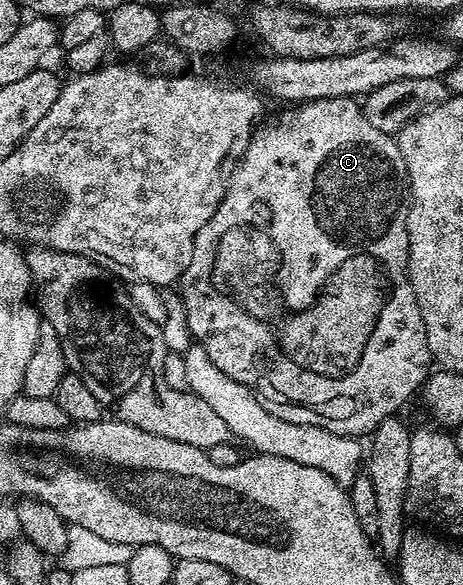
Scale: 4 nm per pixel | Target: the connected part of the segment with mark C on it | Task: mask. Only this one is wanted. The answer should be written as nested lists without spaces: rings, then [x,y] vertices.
[[[322,98],[313,102],[301,102],[295,108],[288,108],[288,111],[281,116],[277,122],[272,122],[269,126],[261,125],[259,129],[253,133],[248,140],[248,145],[243,147],[240,163],[236,166],[236,171],[232,174],[232,179],[227,179],[224,195],[218,204],[218,208],[214,212],[214,216],[210,216],[210,220],[206,220],[206,224],[202,224],[202,232],[198,232],[198,236],[194,240],[194,252],[190,256],[190,264],[186,268],[184,277],[178,283],[180,289],[180,298],[184,301],[182,312],[188,321],[188,331],[192,333],[193,339],[204,349],[206,356],[210,356],[210,360],[218,368],[222,368],[222,372],[226,372],[226,376],[230,376],[230,380],[238,380],[238,384],[247,386],[253,394],[259,396],[270,407],[274,416],[278,416],[282,420],[290,420],[290,424],[306,424],[307,426],[321,426],[335,434],[347,434],[349,436],[361,436],[360,434],[368,434],[372,430],[372,439],[369,440],[368,446],[366,442],[366,473],[368,479],[374,484],[374,496],[378,496],[378,524],[380,525],[380,536],[378,539],[378,550],[385,559],[392,560],[397,557],[400,546],[400,538],[406,529],[406,515],[404,512],[404,493],[406,492],[406,484],[410,480],[410,440],[413,431],[408,430],[408,426],[400,418],[388,418],[395,410],[400,410],[412,398],[412,393],[419,391],[424,385],[430,373],[430,363],[432,362],[432,353],[428,350],[428,341],[426,340],[426,324],[422,324],[422,312],[418,308],[418,300],[414,296],[414,288],[408,279],[408,204],[410,195],[408,192],[408,173],[406,172],[406,164],[402,160],[402,152],[400,146],[396,142],[393,135],[386,132],[378,132],[378,128],[374,128],[374,124],[370,124],[370,120],[366,120],[364,111],[359,101],[347,98]]]

